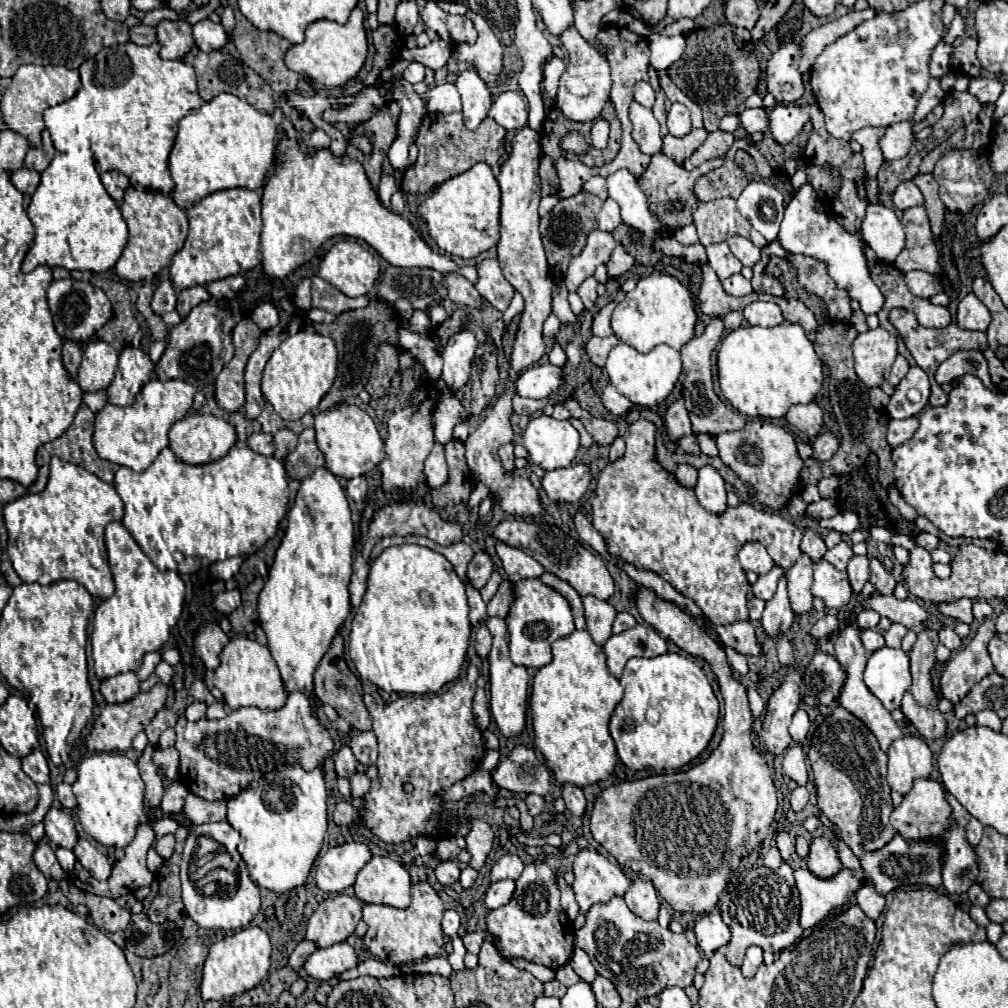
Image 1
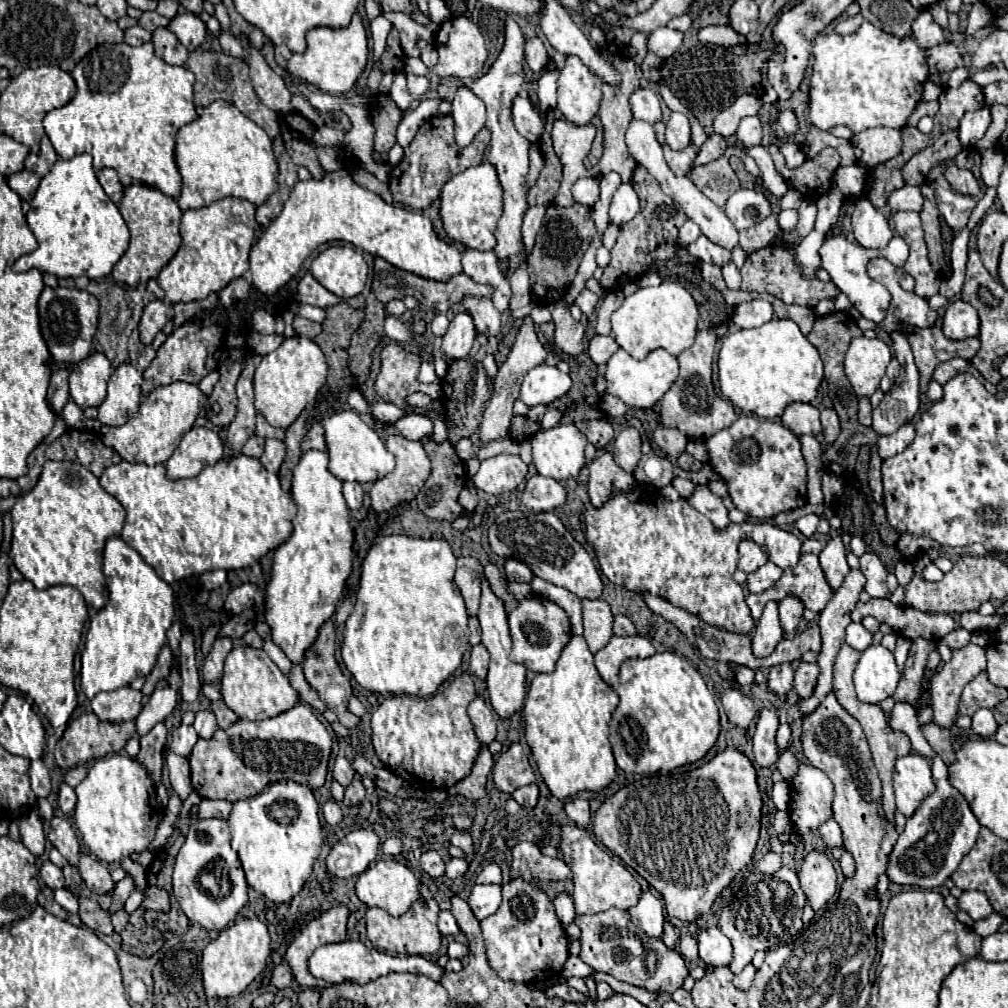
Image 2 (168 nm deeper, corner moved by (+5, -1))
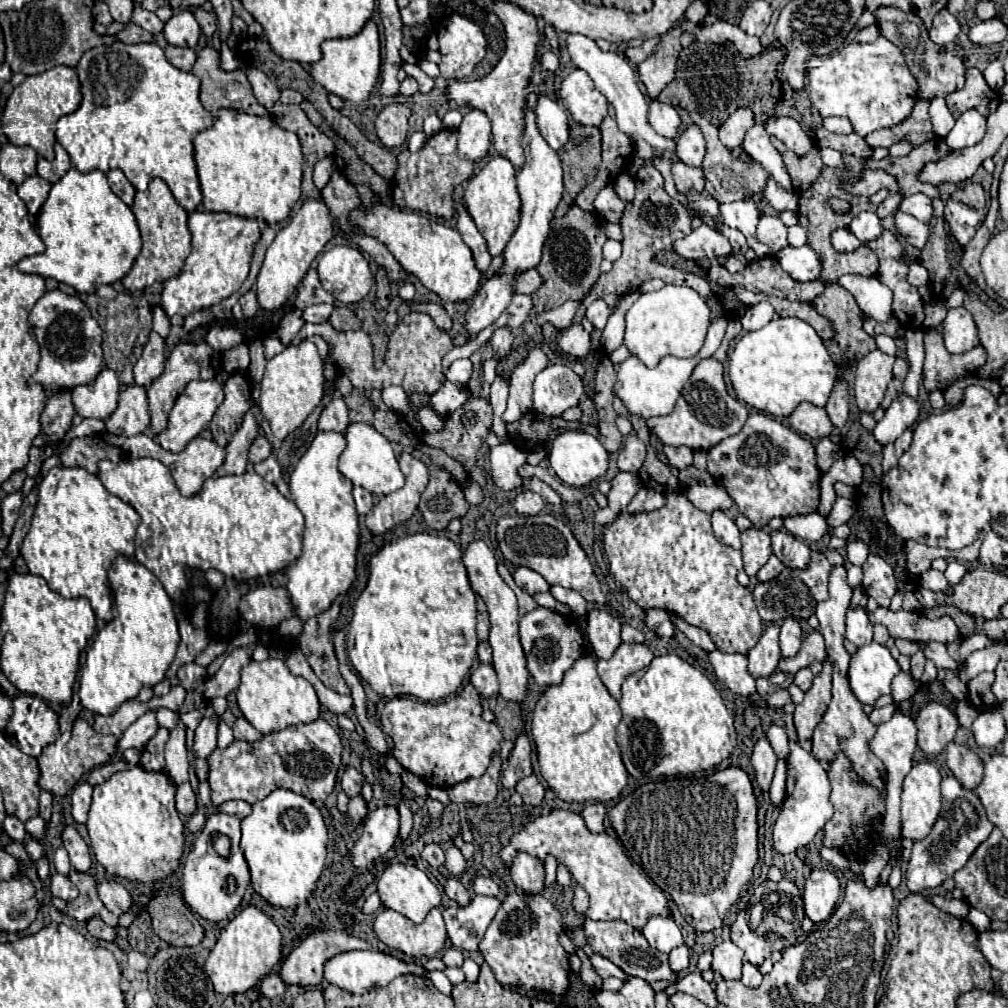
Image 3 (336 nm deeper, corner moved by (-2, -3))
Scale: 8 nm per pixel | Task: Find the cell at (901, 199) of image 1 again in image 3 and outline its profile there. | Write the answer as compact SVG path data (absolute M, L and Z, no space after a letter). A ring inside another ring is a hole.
M924 193L908 195L908 197L904 197L902 203L900 203L900 211L910 213L910 215L914 215L916 219L928 223L930 217L932 217L932 199L926 197Z

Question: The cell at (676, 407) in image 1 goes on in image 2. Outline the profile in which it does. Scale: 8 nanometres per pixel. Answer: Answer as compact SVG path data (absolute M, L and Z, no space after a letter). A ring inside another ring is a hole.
M663 425L655 429L653 439L669 457L675 457L675 459L685 451L685 445L687 445L687 437L679 429L669 429Z

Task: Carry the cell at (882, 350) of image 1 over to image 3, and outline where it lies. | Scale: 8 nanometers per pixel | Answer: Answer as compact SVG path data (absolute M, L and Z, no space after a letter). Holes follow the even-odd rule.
M874 349L866 353L856 365L856 381L854 381L854 395L860 411L874 413L880 405L884 391L892 379L892 365L896 357Z

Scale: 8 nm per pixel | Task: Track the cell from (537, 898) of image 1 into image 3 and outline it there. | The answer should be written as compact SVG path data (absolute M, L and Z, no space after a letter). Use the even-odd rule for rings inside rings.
M522 889L508 893L500 911L484 933L480 953L502 985L518 985L526 989L564 993L568 989L566 957L558 935L562 931L562 915L542 895L526 895Z

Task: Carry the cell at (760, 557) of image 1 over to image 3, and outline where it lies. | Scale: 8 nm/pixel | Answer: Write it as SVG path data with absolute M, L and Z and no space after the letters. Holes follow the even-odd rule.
M750 527L742 531L742 555L744 555L744 571L748 577L756 577L756 573L766 565L772 555L770 535L766 529Z

